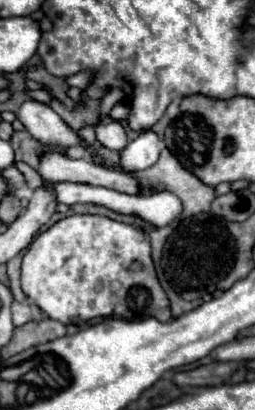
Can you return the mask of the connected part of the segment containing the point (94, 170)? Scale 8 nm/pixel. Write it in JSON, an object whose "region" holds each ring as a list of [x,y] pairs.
{"region":[[[44,153],[38,173],[46,181],[72,181],[98,185],[122,193],[142,193],[142,185],[134,175],[98,165],[88,159],[68,159],[62,153]]]}

